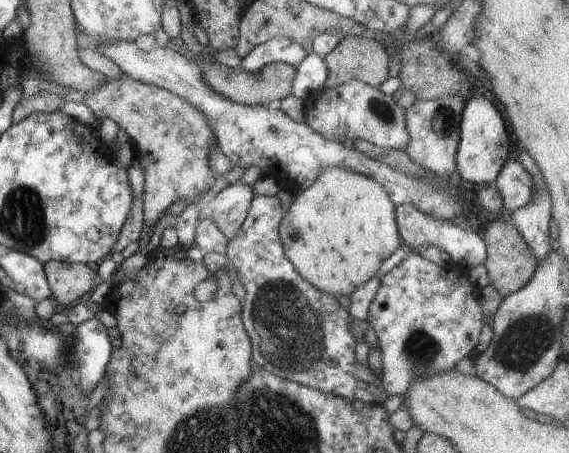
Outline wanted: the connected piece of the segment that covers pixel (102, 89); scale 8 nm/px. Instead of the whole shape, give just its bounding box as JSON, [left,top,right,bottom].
[83,74,216,230]

